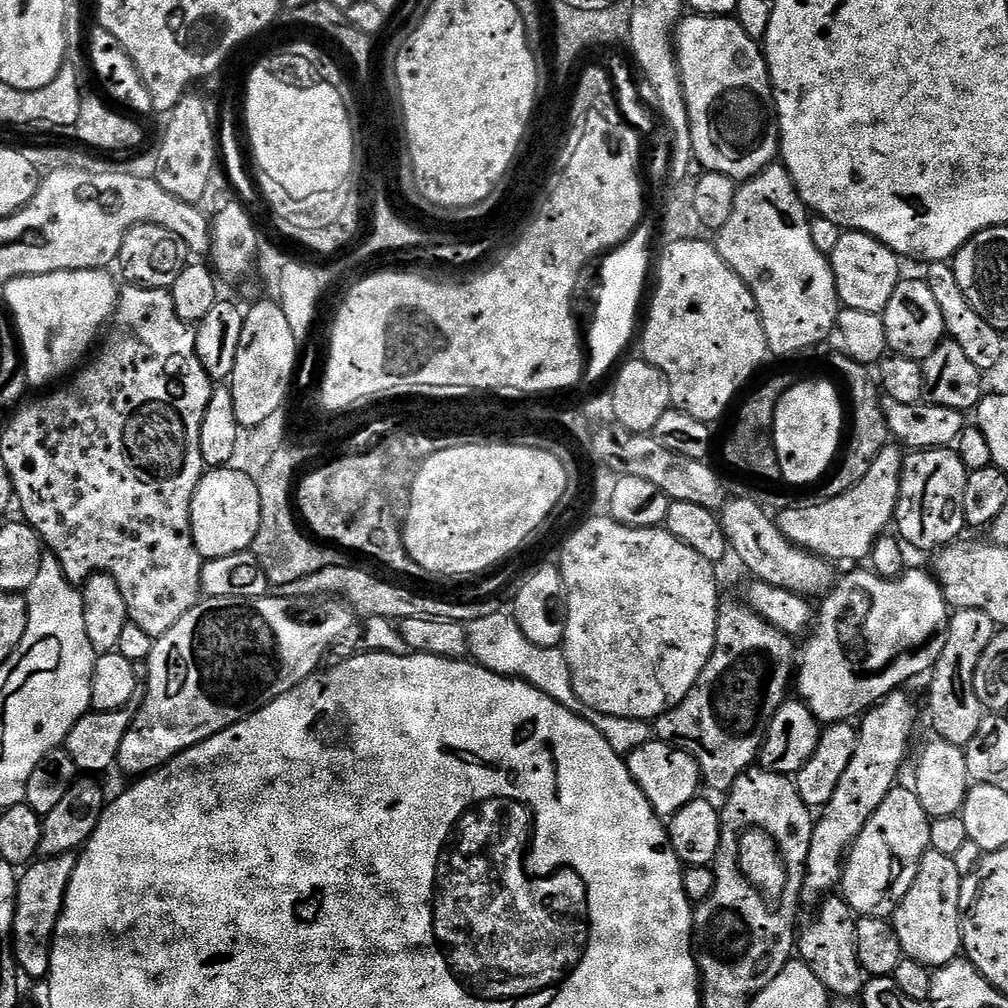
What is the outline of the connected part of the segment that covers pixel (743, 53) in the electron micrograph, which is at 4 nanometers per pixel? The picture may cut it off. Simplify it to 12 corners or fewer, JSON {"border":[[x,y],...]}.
{"border":[[735,18],[674,37],[704,172],[752,179],[782,152],[772,76]]}

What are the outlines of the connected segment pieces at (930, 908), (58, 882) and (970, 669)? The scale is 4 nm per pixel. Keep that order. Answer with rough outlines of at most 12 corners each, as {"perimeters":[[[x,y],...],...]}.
{"perimeters":[[[928,851],[890,917],[905,957],[938,969],[961,955],[960,882]],[[76,852],[45,856],[16,885],[12,950],[43,981]],[[961,608],[948,617],[928,684],[939,739],[965,748],[986,709],[978,658],[998,626]]]}

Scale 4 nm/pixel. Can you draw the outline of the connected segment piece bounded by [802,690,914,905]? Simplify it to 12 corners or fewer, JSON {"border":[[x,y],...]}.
{"border":[[907,691],[863,713],[854,758],[812,826],[805,905],[841,883],[866,822],[897,787]]}

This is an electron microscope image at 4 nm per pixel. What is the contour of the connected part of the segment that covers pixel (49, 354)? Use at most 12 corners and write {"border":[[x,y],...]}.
{"border":[[108,270],[3,285],[29,385],[67,377],[111,321]]}

